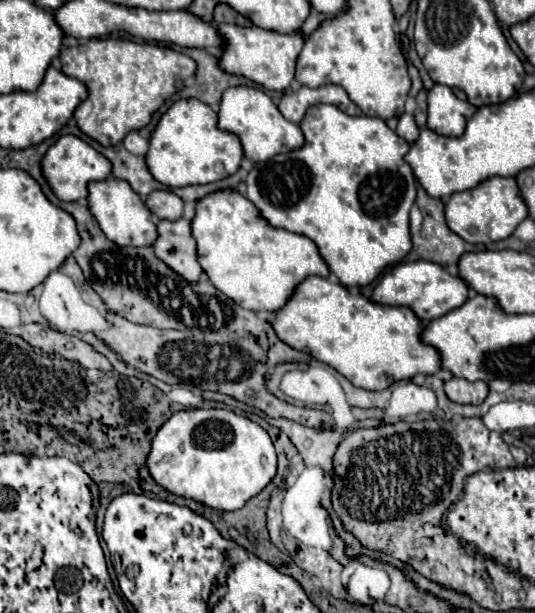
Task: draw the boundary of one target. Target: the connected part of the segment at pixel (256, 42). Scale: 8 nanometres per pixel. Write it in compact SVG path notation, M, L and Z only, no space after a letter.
M220 25L218 31L224 35L226 47L222 51L220 63L224 63L224 71L236 71L236 75L248 75L248 79L264 85L270 91L286 91L290 89L296 73L296 59L304 47L306 37L296 31L296 33L278 33L278 31L266 31L260 27L240 27L240 25Z

